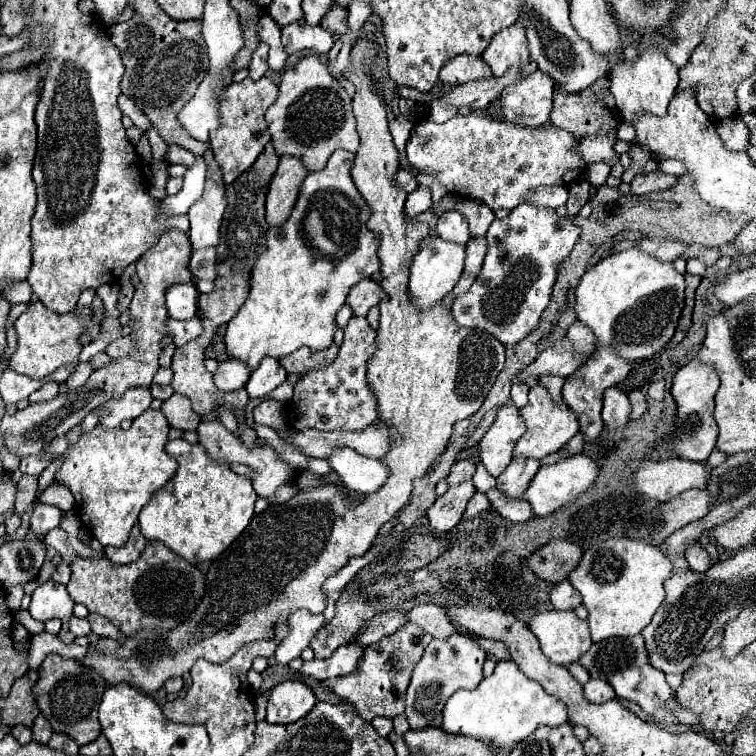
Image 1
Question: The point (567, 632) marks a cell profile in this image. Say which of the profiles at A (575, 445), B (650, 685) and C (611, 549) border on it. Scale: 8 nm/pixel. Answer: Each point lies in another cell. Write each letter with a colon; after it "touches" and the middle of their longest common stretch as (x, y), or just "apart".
A: apart
B: touches (585, 652)
C: touches (589, 631)

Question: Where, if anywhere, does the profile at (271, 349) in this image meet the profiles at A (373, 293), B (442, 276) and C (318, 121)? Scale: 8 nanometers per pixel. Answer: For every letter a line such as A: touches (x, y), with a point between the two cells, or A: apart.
A: touches (354, 285)
B: apart
C: touches (329, 158)

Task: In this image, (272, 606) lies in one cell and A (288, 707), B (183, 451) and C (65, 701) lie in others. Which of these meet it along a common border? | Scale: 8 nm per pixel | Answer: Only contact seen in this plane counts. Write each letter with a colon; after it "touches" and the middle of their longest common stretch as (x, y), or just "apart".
A: apart
B: touches (235, 540)
C: touches (93, 669)

